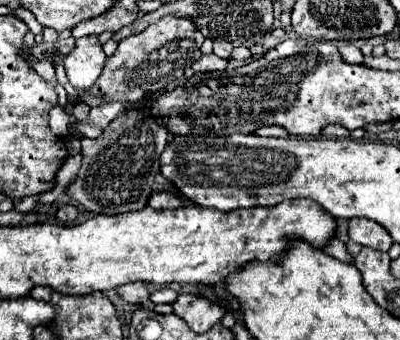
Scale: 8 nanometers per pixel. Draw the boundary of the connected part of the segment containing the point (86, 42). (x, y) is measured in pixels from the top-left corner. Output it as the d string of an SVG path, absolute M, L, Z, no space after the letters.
M89 35L77 39L73 51L65 57L63 65L69 75L69 81L75 89L87 89L97 81L103 69L105 53L99 41L99 35Z

